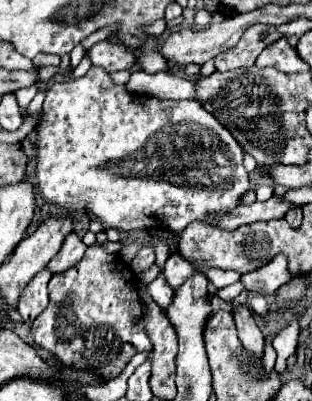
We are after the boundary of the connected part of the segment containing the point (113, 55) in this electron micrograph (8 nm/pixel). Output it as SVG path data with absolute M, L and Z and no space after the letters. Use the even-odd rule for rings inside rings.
M101 41L101 43L93 45L89 55L91 55L93 65L101 65L107 71L119 71L119 69L131 71L137 63L131 49L121 47L121 45L111 45L109 41Z

